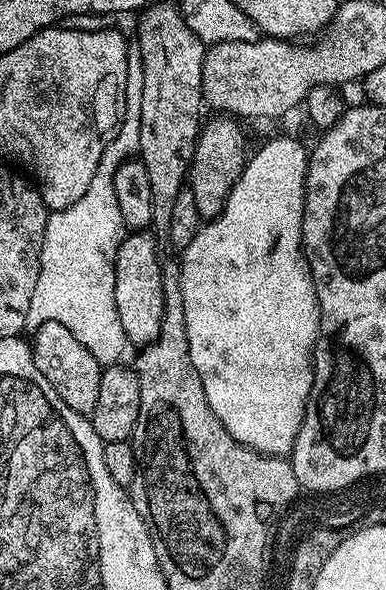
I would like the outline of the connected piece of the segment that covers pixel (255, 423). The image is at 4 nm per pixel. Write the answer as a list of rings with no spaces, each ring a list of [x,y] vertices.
[[[274,137],[266,141],[258,150],[249,154],[246,166],[238,176],[237,183],[230,189],[226,206],[217,217],[207,220],[198,233],[188,243],[180,257],[182,270],[182,290],[184,291],[184,323],[188,331],[188,351],[200,379],[204,383],[204,395],[208,395],[208,407],[216,411],[216,419],[224,423],[228,435],[241,445],[265,453],[267,457],[286,457],[294,449],[296,435],[306,418],[306,401],[310,398],[310,388],[314,382],[314,342],[318,339],[318,296],[314,290],[314,280],[310,277],[310,267],[306,264],[302,248],[302,216],[306,198],[307,146],[302,146],[294,137]]]

